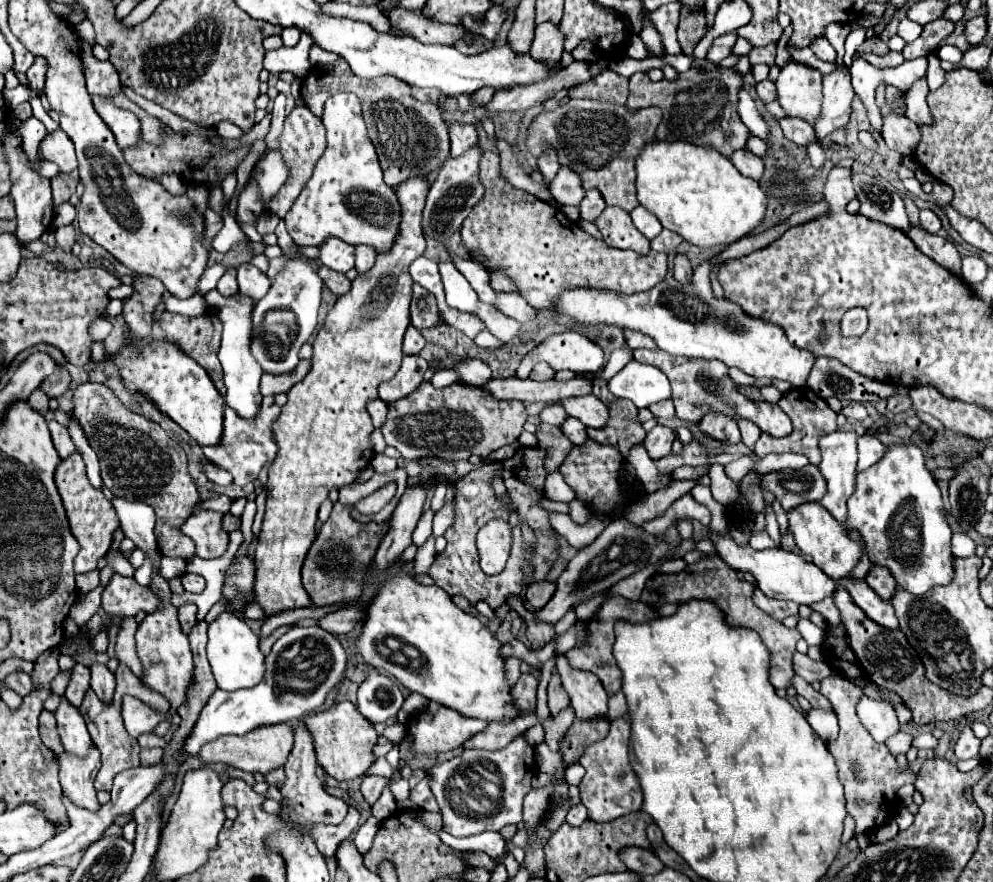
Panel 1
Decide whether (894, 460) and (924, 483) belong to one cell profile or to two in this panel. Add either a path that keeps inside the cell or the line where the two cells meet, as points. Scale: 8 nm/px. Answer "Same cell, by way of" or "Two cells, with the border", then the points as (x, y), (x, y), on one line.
Same cell, by way of (910, 468)

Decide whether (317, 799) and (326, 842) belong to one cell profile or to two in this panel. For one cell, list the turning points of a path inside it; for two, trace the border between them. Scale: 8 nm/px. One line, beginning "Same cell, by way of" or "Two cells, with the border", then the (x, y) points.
Two cells, with the border (290, 826), (309, 826), (317, 823), (340, 825), (345, 820), (345, 817), (347, 816), (351, 804)

